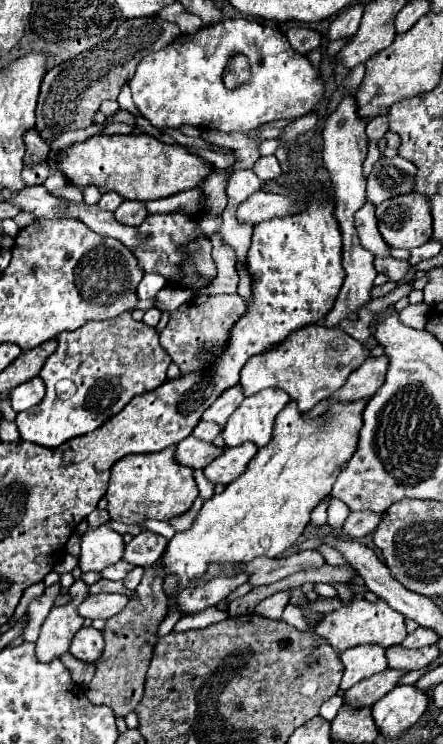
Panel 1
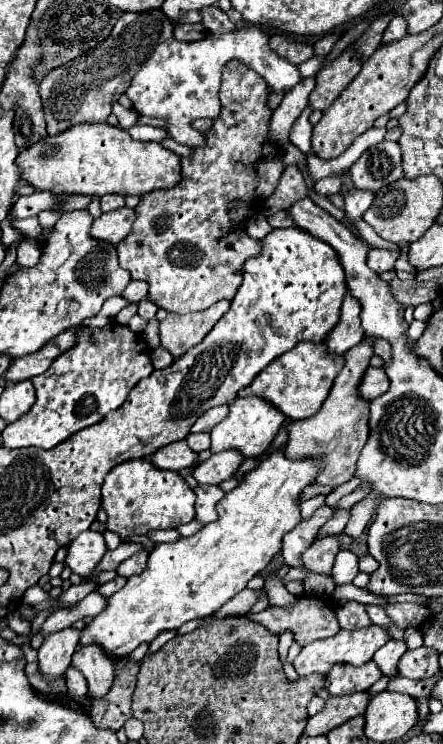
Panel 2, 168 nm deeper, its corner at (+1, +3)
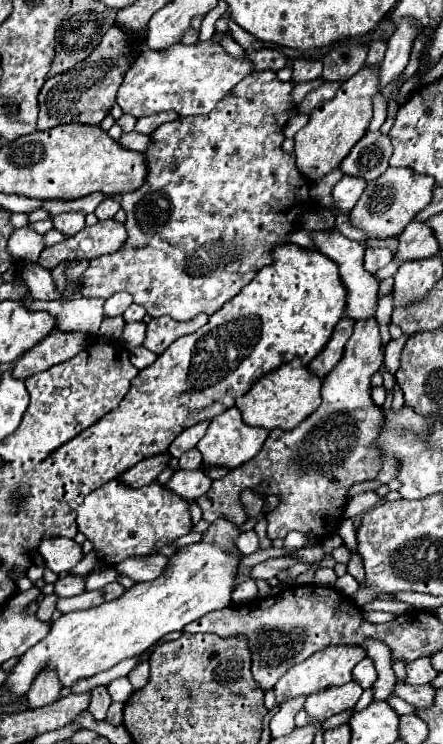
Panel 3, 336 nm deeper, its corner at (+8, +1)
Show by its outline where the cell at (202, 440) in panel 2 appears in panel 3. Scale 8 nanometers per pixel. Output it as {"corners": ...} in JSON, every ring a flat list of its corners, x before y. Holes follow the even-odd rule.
{"corners":[[194,448,194,450,188,450,186,454,182,454,182,458,178,460,180,468,182,470,196,470,196,468,202,468,202,454]]}

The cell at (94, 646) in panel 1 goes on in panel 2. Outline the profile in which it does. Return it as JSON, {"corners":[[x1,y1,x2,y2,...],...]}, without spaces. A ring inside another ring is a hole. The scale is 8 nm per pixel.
{"corners":[[87,644,87,648,79,648,73,654,71,666,87,678,89,692,97,698,105,696,113,684,113,660,97,644]]}

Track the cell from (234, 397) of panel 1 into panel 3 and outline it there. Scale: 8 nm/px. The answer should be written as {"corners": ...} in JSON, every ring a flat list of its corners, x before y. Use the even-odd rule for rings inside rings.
{"corners":[[200,422,200,424,196,424,196,426,192,426,192,428,186,428,186,430,170,444,168,452,170,452,174,458,180,458,180,454,184,454,186,450,196,448,198,440,206,434,206,428,208,428,208,422]]}

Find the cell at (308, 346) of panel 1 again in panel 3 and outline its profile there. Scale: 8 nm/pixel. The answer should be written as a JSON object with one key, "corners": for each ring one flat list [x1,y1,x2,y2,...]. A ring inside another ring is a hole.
{"corners":[[292,360,278,370,260,378,244,396,236,398,236,408,242,412,242,420,248,426,266,428,266,430,290,430,296,428,304,418,308,418,320,406,320,386,322,380,312,376,300,360]]}

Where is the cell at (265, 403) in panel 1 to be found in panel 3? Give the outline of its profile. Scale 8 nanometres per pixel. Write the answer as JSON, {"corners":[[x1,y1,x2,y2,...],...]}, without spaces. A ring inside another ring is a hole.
{"corners":[[230,408,224,414,220,414,220,416,210,420,210,426,208,426,204,438,198,442,196,448,202,452,202,462,206,466,226,466,226,468,232,470,232,468,242,466,244,462,252,460,260,452,260,448,264,446,266,438,268,438,268,430,246,426,242,422,240,410,238,408]]}

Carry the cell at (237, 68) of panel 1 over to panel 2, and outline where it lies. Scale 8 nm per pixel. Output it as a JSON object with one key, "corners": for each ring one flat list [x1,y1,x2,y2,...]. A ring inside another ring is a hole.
{"corners":[[231,60,223,68,221,80,221,114,215,118,213,128,205,134,207,144,193,148,189,158,181,158,183,178,171,190,155,190,141,198,135,208,137,220,131,234,117,246,121,268,131,272,133,280,145,280,149,284,149,300,169,312,197,312,205,310,221,298,231,300,241,286,243,262,261,250,261,242,249,238,245,232,237,232,231,224,227,208,233,200,259,202,273,194,285,164,279,158,279,146,267,140,267,126,271,112,267,110,267,84,265,80,247,68,239,60]]}

